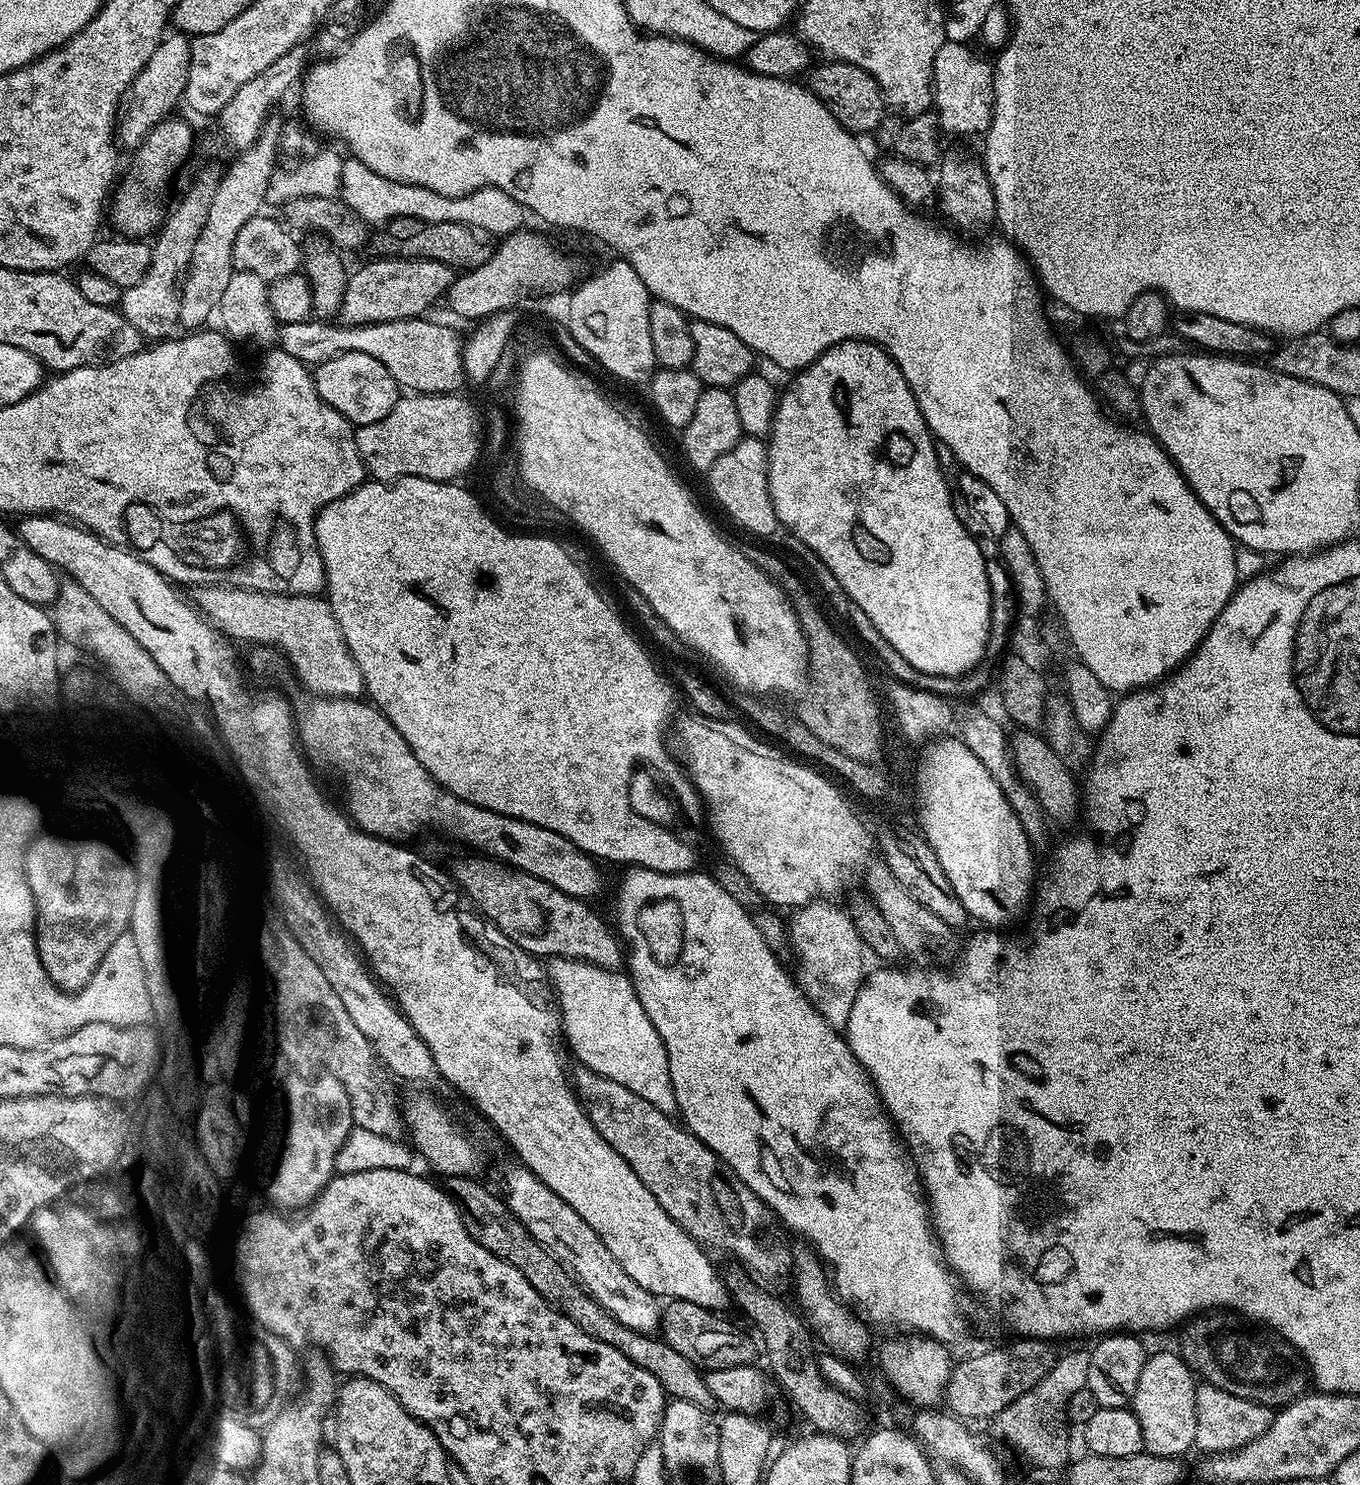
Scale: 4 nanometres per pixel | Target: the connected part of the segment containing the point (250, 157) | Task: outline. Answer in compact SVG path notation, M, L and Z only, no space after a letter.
M276 114L265 120L258 138L250 147L243 149L240 156L227 169L223 169L218 190L214 190L214 199L210 202L210 214L206 214L206 226L202 226L202 234L198 234L198 242L194 242L194 254L190 258L188 273L182 286L178 314L178 324L184 330L200 330L208 319L213 318L222 299L222 292L233 274L232 251L234 238L238 238L238 230L250 222L265 207L266 190L271 175L277 170L276 152L280 148L282 120Z

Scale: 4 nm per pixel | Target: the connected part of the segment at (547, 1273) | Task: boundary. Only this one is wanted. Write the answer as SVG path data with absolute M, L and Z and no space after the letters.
M453 1177L450 1190L463 1204L474 1224L476 1219L475 1227L478 1229L480 1241L493 1254L505 1260L510 1266L522 1270L524 1277L531 1280L532 1285L564 1315L582 1330L586 1330L586 1334L598 1338L598 1342L606 1342L606 1346L614 1346L614 1350L626 1354L643 1369L650 1370L659 1378L665 1393L668 1393L672 1400L694 1402L694 1406L709 1410L717 1407L717 1400L710 1392L710 1386L704 1381L704 1372L698 1367L696 1361L674 1350L674 1346L668 1343L667 1339L655 1340L657 1338L655 1335L635 1332L630 1330L630 1326L624 1326L606 1306L600 1304L591 1295L579 1279L549 1249L532 1236L528 1227L508 1209L507 1203L501 1197L499 1200L486 1185L479 1184L476 1180L478 1179L471 1177Z

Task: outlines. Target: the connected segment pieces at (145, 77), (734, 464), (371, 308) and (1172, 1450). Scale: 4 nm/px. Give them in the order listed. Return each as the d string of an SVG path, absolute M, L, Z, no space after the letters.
M169 31L154 50L154 54L150 54L150 62L146 62L138 78L134 78L126 96L126 107L123 109L122 119L118 124L119 143L121 145L124 143L128 150L134 150L155 124L169 119L173 115L172 107L183 101L186 78L190 74L191 53L192 40L183 32Z
M741 435L739 442L714 462L706 480L713 498L738 527L745 528L752 536L775 534L778 521L768 489L768 449L761 437Z
M399 258L400 260L372 260L364 264L356 273L347 277L345 293L342 296L339 323L344 326L354 324L377 324L395 320L414 320L425 315L424 312L436 299L443 297L454 279L454 269L449 264L434 262L426 258Z
M1153 1351L1144 1363L1138 1390L1130 1401L1132 1413L1142 1426L1144 1451L1155 1456L1180 1458L1183 1452L1193 1451L1196 1443L1196 1385L1197 1377L1184 1362L1183 1355Z

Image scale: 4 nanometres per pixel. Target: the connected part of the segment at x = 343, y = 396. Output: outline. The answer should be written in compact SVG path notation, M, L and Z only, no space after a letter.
M347 352L323 361L315 365L314 379L324 403L334 406L334 410L342 413L354 426L373 424L386 418L386 414L394 410L402 395L402 389L390 370L386 370L386 366L378 362L378 358L370 358L370 354Z

